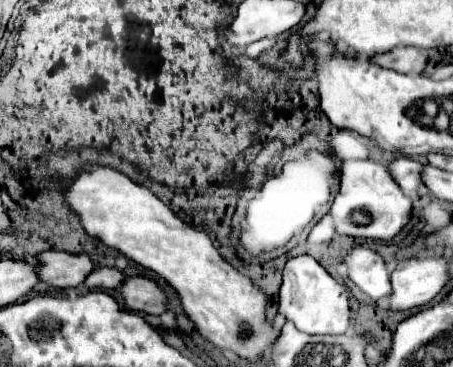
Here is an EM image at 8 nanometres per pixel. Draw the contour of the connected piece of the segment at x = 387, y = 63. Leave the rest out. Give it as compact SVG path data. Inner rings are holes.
M397 47L393 51L381 53L371 57L375 65L381 65L385 69L393 69L397 73L421 73L427 61L425 51L417 47Z

